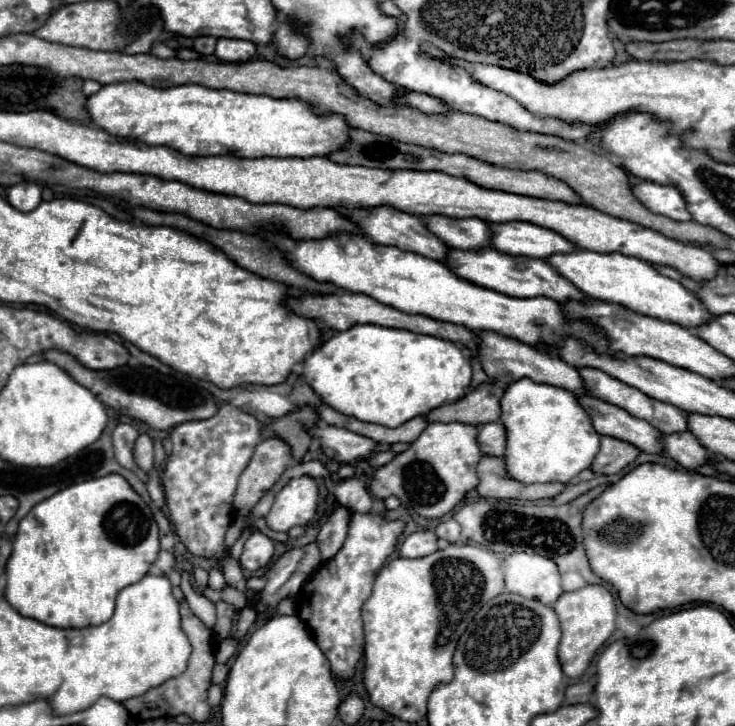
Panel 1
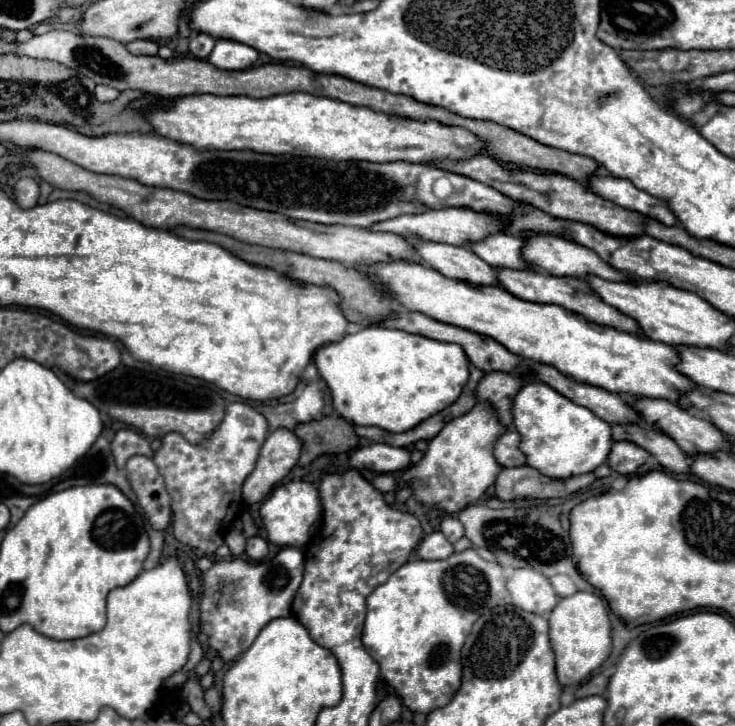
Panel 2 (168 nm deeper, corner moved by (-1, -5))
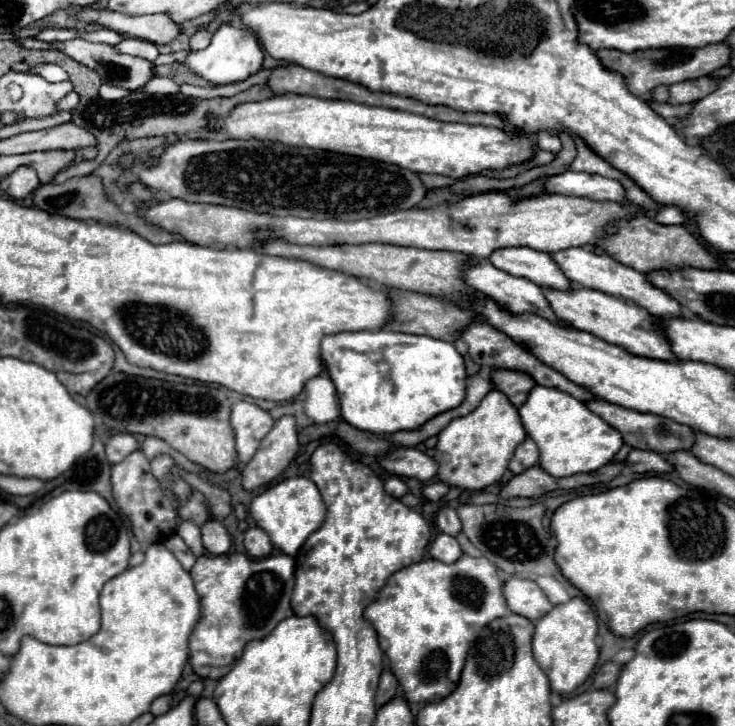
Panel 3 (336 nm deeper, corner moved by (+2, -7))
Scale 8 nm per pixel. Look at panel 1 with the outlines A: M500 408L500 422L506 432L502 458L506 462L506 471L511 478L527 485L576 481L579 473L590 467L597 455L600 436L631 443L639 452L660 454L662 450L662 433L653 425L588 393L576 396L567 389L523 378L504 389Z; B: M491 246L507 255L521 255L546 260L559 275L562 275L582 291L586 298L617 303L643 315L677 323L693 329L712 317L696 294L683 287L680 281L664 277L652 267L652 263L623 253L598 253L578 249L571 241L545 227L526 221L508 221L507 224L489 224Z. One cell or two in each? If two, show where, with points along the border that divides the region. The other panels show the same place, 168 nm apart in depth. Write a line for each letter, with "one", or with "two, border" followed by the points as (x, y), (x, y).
A: two, border (577, 396), (576, 400), (590, 418), (594, 429), (600, 435)
B: two, border (576, 248), (569, 252), (554, 252), (545, 259)

